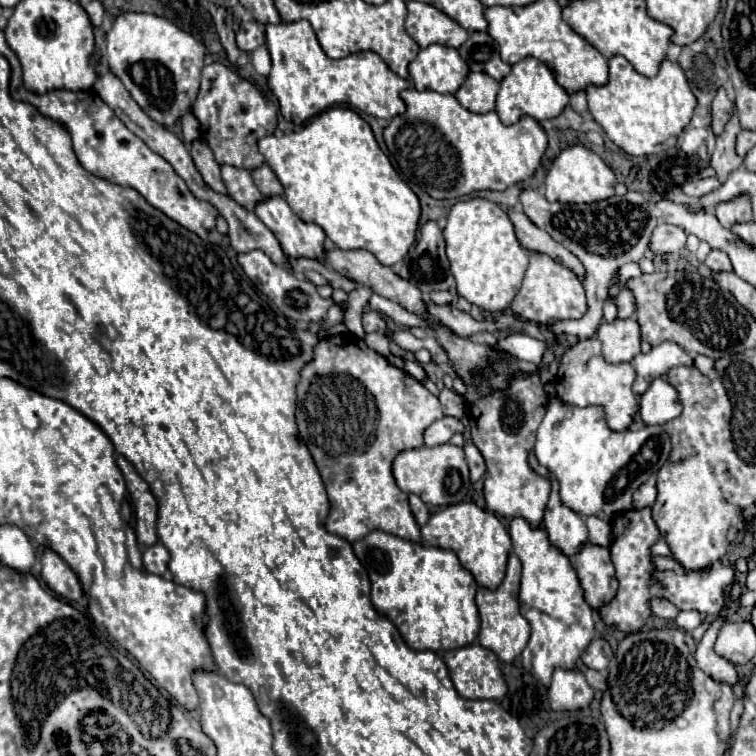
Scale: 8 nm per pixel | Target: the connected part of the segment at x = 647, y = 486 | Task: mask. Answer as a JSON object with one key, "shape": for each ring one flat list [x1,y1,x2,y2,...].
{"shape":[[645,482,643,486,637,488,637,492,633,494,633,508,643,508,643,506,651,506,657,498,657,488,651,482]]}

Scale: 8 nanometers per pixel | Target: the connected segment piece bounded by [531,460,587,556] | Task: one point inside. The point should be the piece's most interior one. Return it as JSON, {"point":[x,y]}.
{"point":[567,531]}

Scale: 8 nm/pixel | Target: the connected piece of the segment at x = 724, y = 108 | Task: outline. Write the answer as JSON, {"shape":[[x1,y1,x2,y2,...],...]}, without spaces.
{"shape":[[721,86,717,90,717,96,713,100,713,132,715,134,721,134,723,132,723,126,727,124,727,120,731,118,733,114,733,102,729,100,727,96,727,90]]}

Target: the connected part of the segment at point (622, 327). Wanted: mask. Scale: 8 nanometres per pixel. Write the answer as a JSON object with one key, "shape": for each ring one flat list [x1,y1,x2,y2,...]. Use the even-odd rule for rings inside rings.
{"shape":[[617,318,611,324,601,324,597,338,603,344,603,356,611,364,631,362,641,352,641,332,633,318]]}

